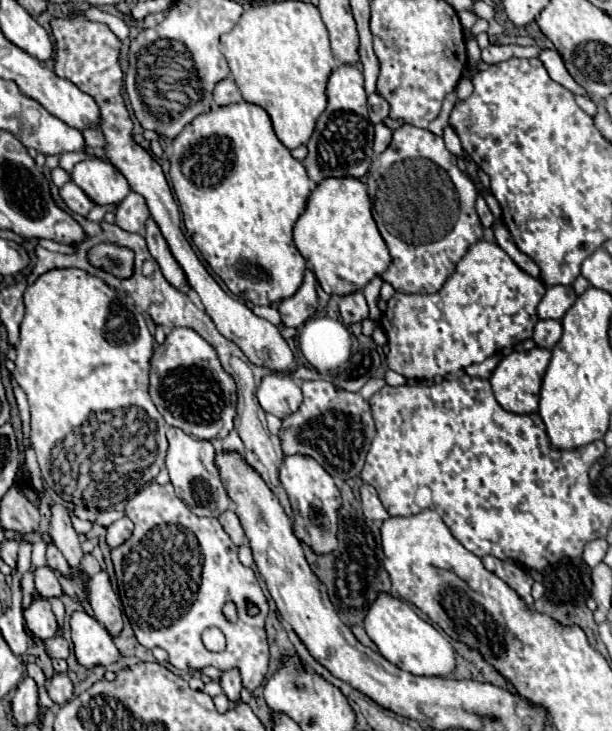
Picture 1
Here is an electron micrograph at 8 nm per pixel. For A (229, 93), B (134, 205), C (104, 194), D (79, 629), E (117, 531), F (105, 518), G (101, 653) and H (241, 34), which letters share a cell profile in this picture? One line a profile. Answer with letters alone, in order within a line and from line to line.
A
B
C
D G
E
F
H

